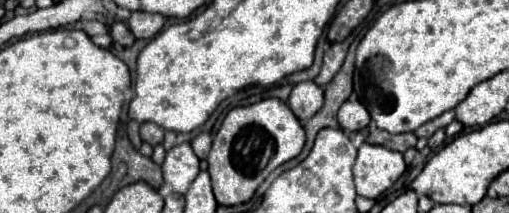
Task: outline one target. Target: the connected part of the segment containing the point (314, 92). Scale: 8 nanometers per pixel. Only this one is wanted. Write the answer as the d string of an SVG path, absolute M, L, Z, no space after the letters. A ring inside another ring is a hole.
M313 80L295 84L289 96L289 106L299 120L309 120L323 106L323 88Z

